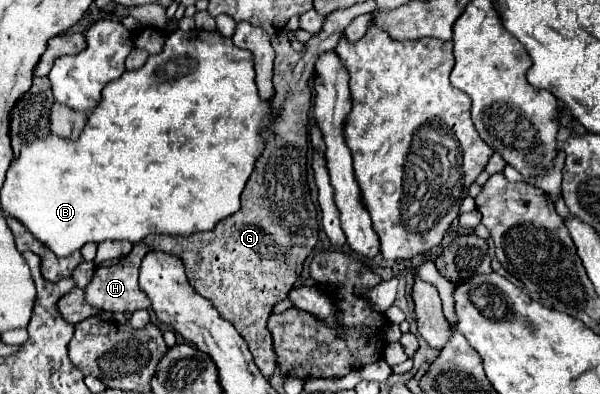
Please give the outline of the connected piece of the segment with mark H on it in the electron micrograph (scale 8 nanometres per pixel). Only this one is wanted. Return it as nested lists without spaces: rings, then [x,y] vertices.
[[[138,242],[134,244],[132,252],[128,256],[124,256],[118,264],[110,266],[110,268],[104,268],[100,266],[92,278],[92,282],[86,286],[86,300],[100,308],[100,310],[106,310],[106,312],[134,312],[134,310],[140,310],[140,308],[150,308],[150,300],[148,296],[140,290],[138,286],[138,270],[140,270],[140,262],[142,258],[150,252],[152,248],[146,244],[146,242]]]

